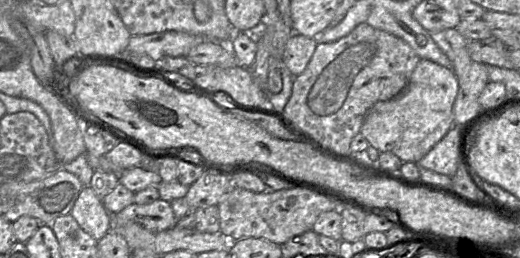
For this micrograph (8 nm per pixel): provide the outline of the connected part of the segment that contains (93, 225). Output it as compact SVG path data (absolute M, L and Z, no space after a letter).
M83 187L70 214L97 241L112 229L112 215L91 187Z

